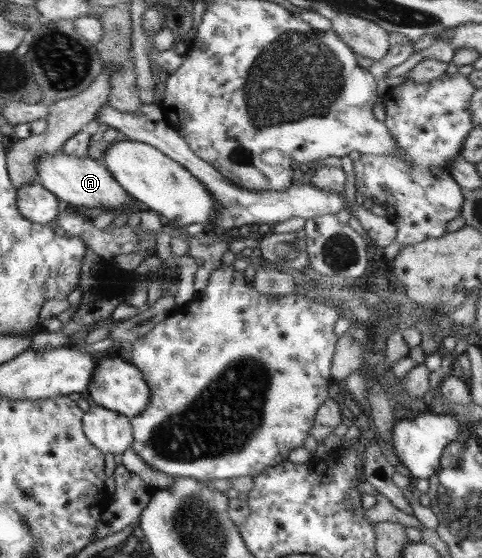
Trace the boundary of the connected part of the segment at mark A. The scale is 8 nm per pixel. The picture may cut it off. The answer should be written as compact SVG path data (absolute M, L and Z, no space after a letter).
M62 150L53 155L44 153L38 159L36 168L38 169L37 183L41 184L44 189L50 190L59 200L67 202L71 206L83 205L85 208L103 208L104 211L116 211L123 210L125 205L131 205L136 201L135 198L132 198L119 186L119 183L117 183L102 161L95 160L89 156L81 158L75 155L67 155Z

